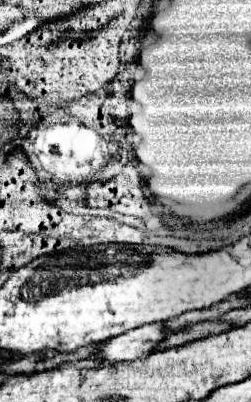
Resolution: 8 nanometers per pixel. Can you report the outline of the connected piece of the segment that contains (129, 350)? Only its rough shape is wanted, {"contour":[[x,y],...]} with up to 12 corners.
{"contour":[[160,322],[110,338],[98,358],[146,358],[172,330]]}

